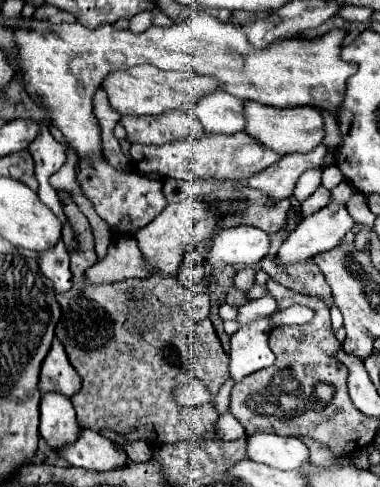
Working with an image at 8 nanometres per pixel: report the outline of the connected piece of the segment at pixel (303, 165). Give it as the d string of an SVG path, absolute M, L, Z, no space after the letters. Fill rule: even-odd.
M321 143L306 154L286 154L276 164L268 166L266 170L262 170L258 176L254 176L250 180L244 180L240 184L246 184L250 188L258 188L258 190L266 192L272 198L272 202L282 200L282 198L288 198L288 196L292 196L294 184L296 184L298 176L304 170L324 166L324 164L318 164L319 162L323 163L323 157L325 157L324 152L320 150L329 149ZM313 154L314 159L312 163Z

